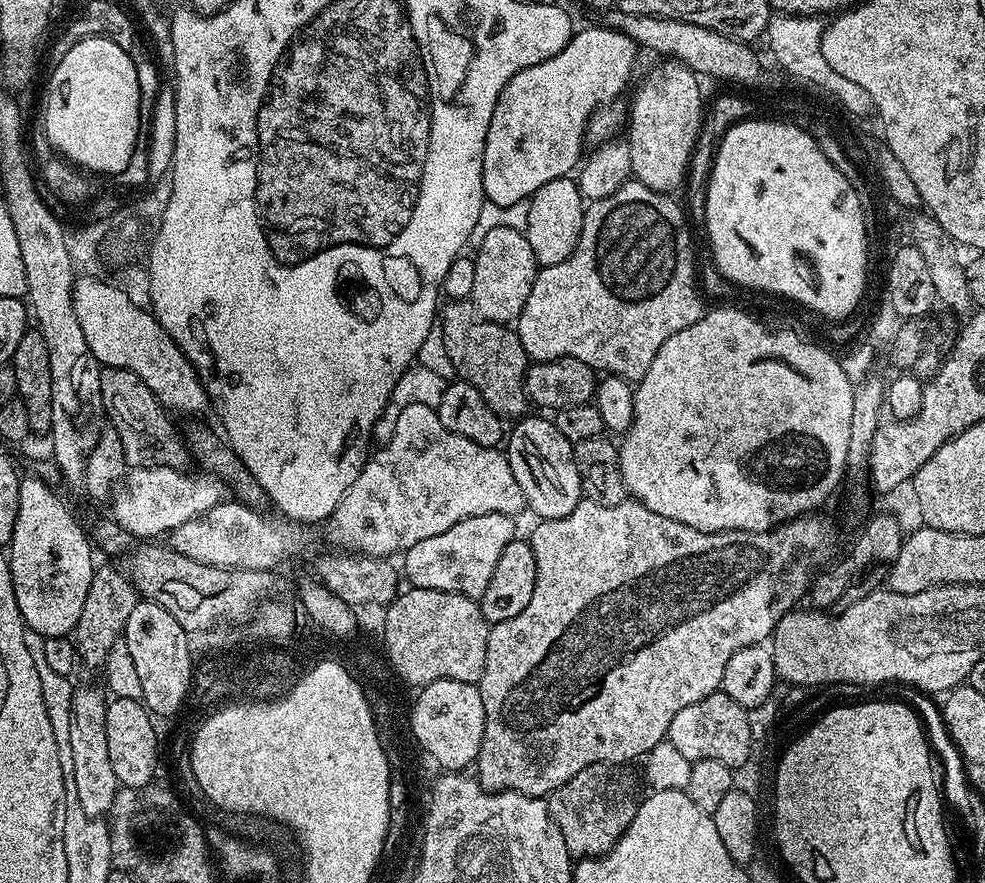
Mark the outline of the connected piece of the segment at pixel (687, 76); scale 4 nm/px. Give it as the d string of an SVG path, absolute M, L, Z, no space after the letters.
M665 59L645 78L632 100L632 112L626 116L626 141L630 150L632 176L641 180L655 192L675 193L675 188L685 183L689 175L692 150L699 137L700 126L704 120L706 100L700 97L700 84L697 73L685 64Z

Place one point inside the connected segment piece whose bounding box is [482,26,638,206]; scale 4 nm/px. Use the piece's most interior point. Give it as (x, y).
(540, 122)

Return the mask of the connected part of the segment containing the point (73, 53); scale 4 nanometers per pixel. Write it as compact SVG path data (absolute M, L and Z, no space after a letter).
M90 36L67 51L66 56L51 69L48 97L44 100L44 132L64 160L80 170L94 172L122 171L134 154L140 139L140 94L138 74L129 52L116 46L105 36Z

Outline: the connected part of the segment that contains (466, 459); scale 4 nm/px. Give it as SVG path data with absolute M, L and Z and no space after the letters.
M416 404L407 406L399 414L390 440L369 455L358 478L354 478L350 490L342 494L338 506L328 517L326 527L328 540L336 547L333 549L341 553L392 558L395 552L403 554L414 542L434 538L434 534L442 534L442 530L450 530L450 526L471 516L506 514L515 517L516 512L525 508L522 486L518 486L508 457L499 447L478 446L478 442L470 442L470 438L446 430L435 408Z

